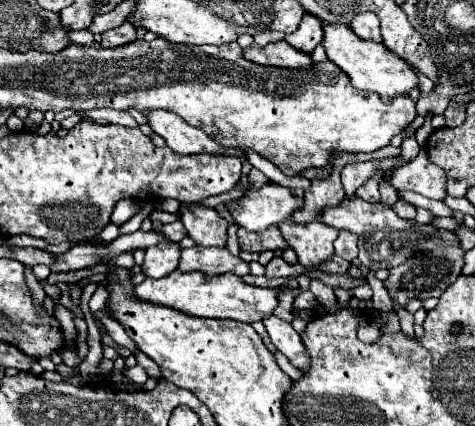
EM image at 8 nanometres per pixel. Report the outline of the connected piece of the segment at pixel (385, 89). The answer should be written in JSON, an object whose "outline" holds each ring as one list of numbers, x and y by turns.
{"outline":[[321,21,321,25,323,25,321,45,327,51,329,61,339,65,349,75,353,87,375,91,383,97,383,101,391,101,391,97,405,95,413,87,417,87,417,75,409,69,409,65,403,59,395,57,395,53,391,53,383,43,363,41,361,37,355,37,349,25,335,25,329,21]]}

